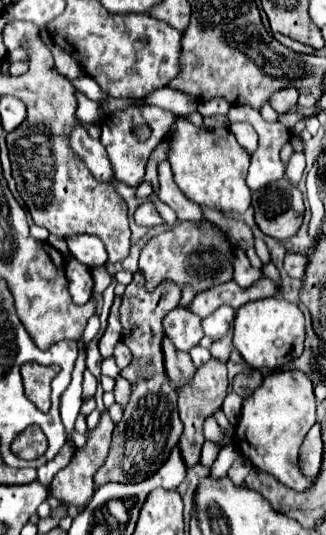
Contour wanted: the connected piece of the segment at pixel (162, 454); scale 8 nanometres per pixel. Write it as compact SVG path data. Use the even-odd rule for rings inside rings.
M135 272L133 282L127 286L121 304L121 324L123 324L123 344L133 352L133 360L121 370L121 376L133 382L131 400L123 412L123 420L113 432L113 442L105 464L99 468L101 480L97 476L95 488L105 482L143 482L153 476L161 464L165 464L171 450L177 446L183 432L183 424L177 414L177 394L163 366L163 316L173 310L181 300L181 288L171 282L159 284L153 292L145 290L143 274Z

